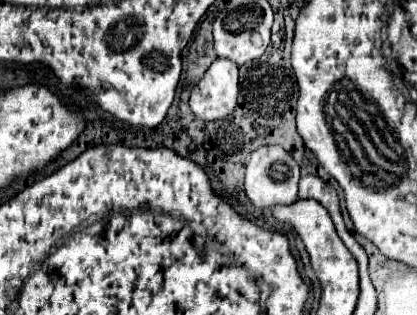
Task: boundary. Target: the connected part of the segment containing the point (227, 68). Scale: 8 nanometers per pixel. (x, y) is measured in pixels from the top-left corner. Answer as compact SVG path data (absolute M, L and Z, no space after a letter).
M216 58L212 62L212 66L206 70L204 78L192 88L190 108L192 108L194 116L200 120L206 120L206 122L222 120L234 112L238 90L240 90L240 86L238 86L238 64L234 64L228 58Z

